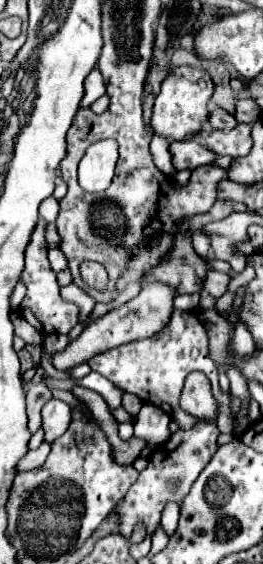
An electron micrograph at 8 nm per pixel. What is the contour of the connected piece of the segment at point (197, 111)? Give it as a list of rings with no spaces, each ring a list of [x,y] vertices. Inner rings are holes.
[[[179,66],[173,76],[167,76],[161,84],[161,90],[155,98],[153,116],[151,116],[151,128],[157,136],[173,142],[173,140],[185,140],[193,138],[201,132],[203,122],[209,116],[207,104],[213,94],[213,80],[205,70],[191,68],[191,66]]]

